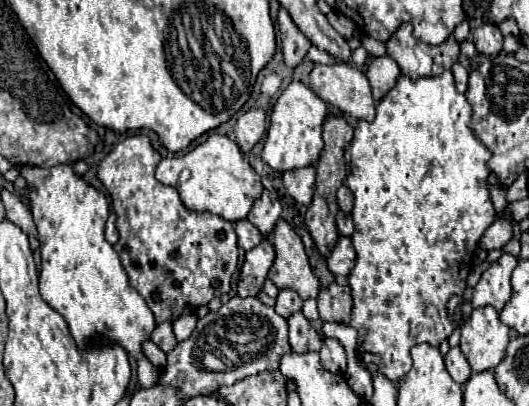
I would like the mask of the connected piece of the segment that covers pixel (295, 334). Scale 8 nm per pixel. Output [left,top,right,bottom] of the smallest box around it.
[288,313,322,353]

